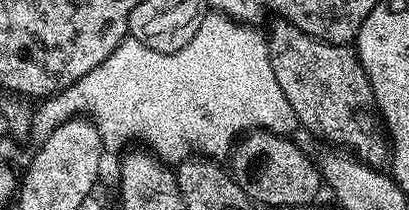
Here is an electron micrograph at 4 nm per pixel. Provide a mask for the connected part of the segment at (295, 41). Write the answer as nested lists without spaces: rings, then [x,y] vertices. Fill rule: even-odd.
[[[277,17],[272,22],[269,31],[267,30],[271,69],[275,69],[275,81],[279,81],[279,89],[283,89],[283,97],[287,97],[287,101],[291,101],[295,109],[298,124],[302,128],[306,127],[311,134],[326,139],[329,142],[326,144],[337,149],[344,149],[354,159],[361,160],[367,166],[384,168],[390,158],[391,147],[379,126],[379,119],[375,114],[373,90],[361,60],[348,46],[325,43],[321,39],[311,37],[295,29],[295,25],[291,25],[286,19]]]

